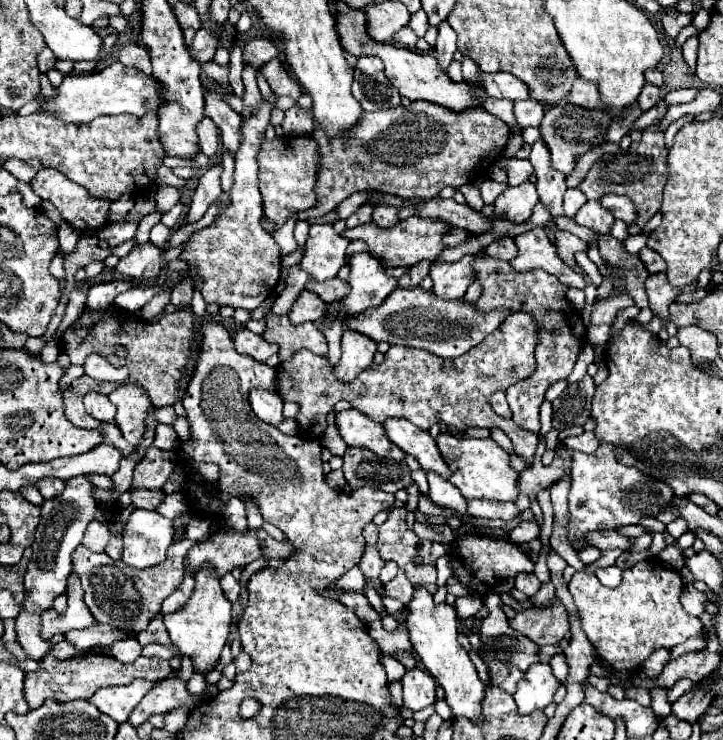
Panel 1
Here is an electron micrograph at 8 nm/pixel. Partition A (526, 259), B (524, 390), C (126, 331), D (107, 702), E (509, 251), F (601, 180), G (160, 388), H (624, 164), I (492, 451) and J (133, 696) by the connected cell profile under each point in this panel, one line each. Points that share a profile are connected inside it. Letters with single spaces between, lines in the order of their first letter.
A
B
C G
D J
E
F H
I

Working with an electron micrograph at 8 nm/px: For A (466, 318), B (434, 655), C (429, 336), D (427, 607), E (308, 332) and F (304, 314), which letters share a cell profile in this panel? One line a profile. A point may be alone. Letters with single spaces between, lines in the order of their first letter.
A C
B D
E
F

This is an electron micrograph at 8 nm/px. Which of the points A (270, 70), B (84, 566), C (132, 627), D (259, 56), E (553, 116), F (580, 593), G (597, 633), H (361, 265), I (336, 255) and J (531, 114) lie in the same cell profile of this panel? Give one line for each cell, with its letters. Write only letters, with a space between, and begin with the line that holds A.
A
B C
D
E
F G
H
I
J

